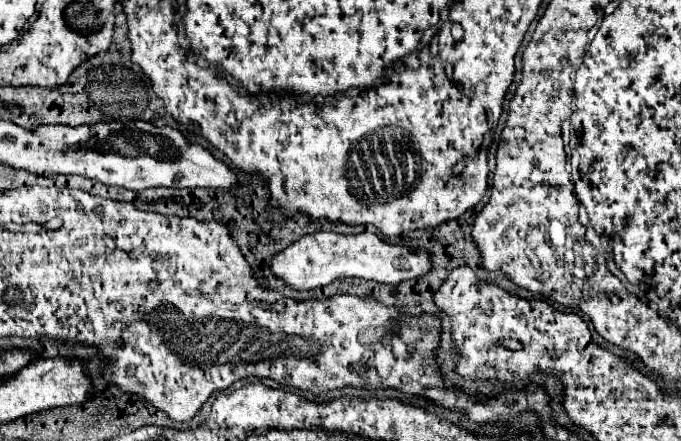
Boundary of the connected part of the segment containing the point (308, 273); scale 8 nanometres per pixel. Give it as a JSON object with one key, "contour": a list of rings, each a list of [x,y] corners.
{"contour":[[[319,231],[275,253],[269,263],[269,269],[277,279],[287,283],[295,291],[313,291],[323,285],[329,285],[339,277],[363,277],[387,285],[399,285],[401,281],[425,275],[431,269],[431,263],[425,251],[413,251],[407,247],[385,243],[369,231],[359,235],[337,235]]]}

